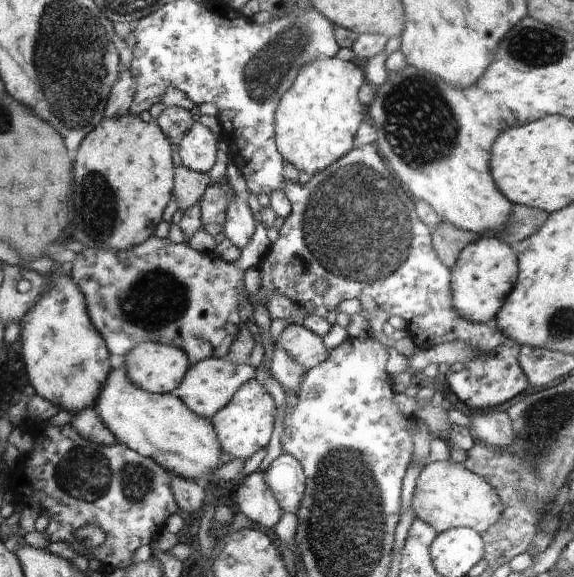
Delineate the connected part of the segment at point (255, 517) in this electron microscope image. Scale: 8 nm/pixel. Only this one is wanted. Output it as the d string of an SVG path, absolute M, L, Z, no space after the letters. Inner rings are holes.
M253 472L246 476L236 491L236 510L254 523L266 529L273 529L284 511L264 481L263 472Z

